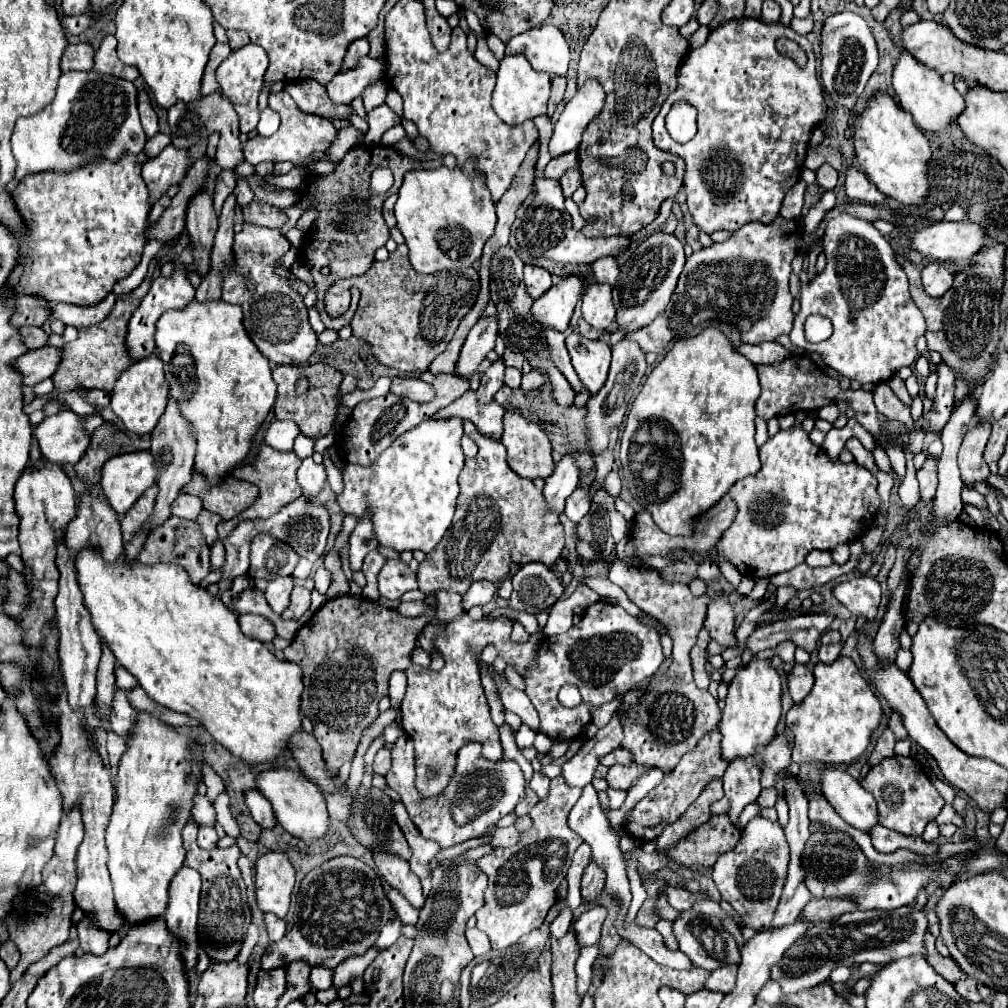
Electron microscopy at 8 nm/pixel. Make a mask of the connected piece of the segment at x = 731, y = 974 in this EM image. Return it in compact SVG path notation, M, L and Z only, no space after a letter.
M725 964L721 968L717 968L711 978L707 980L705 988L709 990L719 990L719 992L729 992L729 988L733 988L733 980L737 974L737 964Z

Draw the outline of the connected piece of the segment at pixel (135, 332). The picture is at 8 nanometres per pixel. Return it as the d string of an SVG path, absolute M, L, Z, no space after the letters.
M177 266L177 270L173 272L171 278L155 278L147 296L141 300L139 308L133 312L129 324L127 324L127 336L125 336L125 346L127 352L131 356L131 362L137 362L141 358L147 358L153 354L155 344L153 344L153 334L155 334L155 324L161 318L161 314L165 314L167 310L181 310L185 308L195 296L195 288L191 286L191 282L185 276L185 268Z

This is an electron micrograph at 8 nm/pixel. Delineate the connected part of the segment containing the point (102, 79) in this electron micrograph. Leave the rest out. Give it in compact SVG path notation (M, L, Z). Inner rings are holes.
M65 72L59 78L57 94L39 114L21 116L17 120L11 148L17 160L15 178L21 180L27 174L41 170L69 172L95 158L117 160L125 152L143 150L145 132L137 112L137 88L117 76L89 72Z

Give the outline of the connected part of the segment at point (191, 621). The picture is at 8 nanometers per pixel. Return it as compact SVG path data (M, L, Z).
M83 550L75 566L79 572L77 582L97 634L109 644L117 662L139 680L149 698L197 718L217 744L245 764L275 762L277 756L289 750L291 736L301 730L303 674L297 664L277 660L263 642L241 634L237 614L205 588L191 584L187 572L173 564L145 566L139 562L125 564L125 560L105 564L97 550Z

